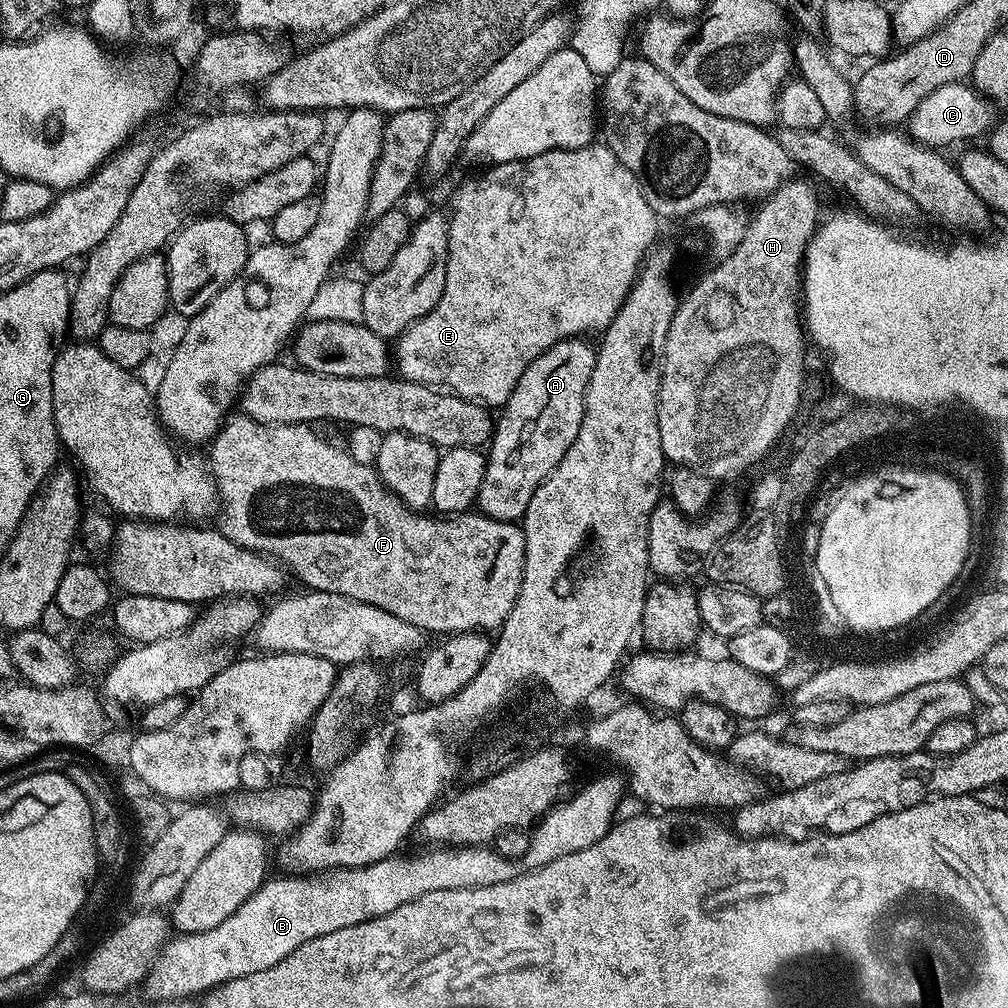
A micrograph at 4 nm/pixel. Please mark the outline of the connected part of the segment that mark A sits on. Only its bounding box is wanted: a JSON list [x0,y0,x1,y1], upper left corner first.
[474,338,596,521]

